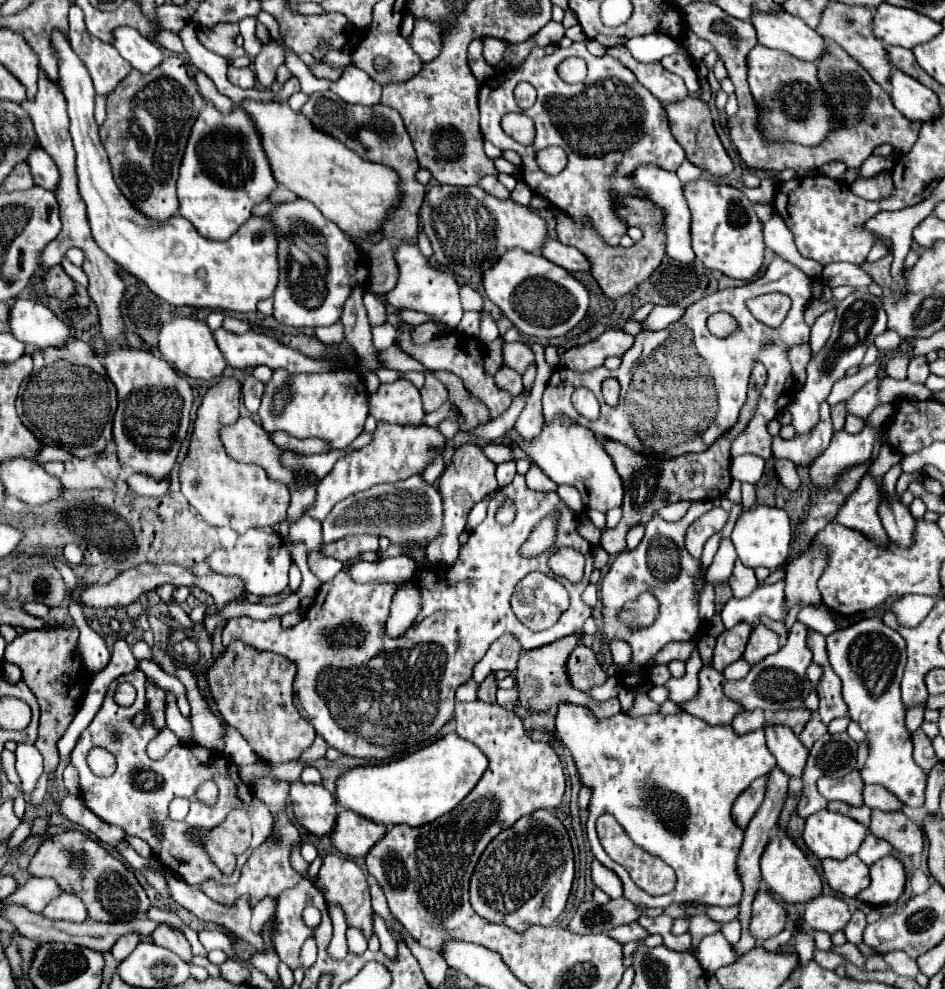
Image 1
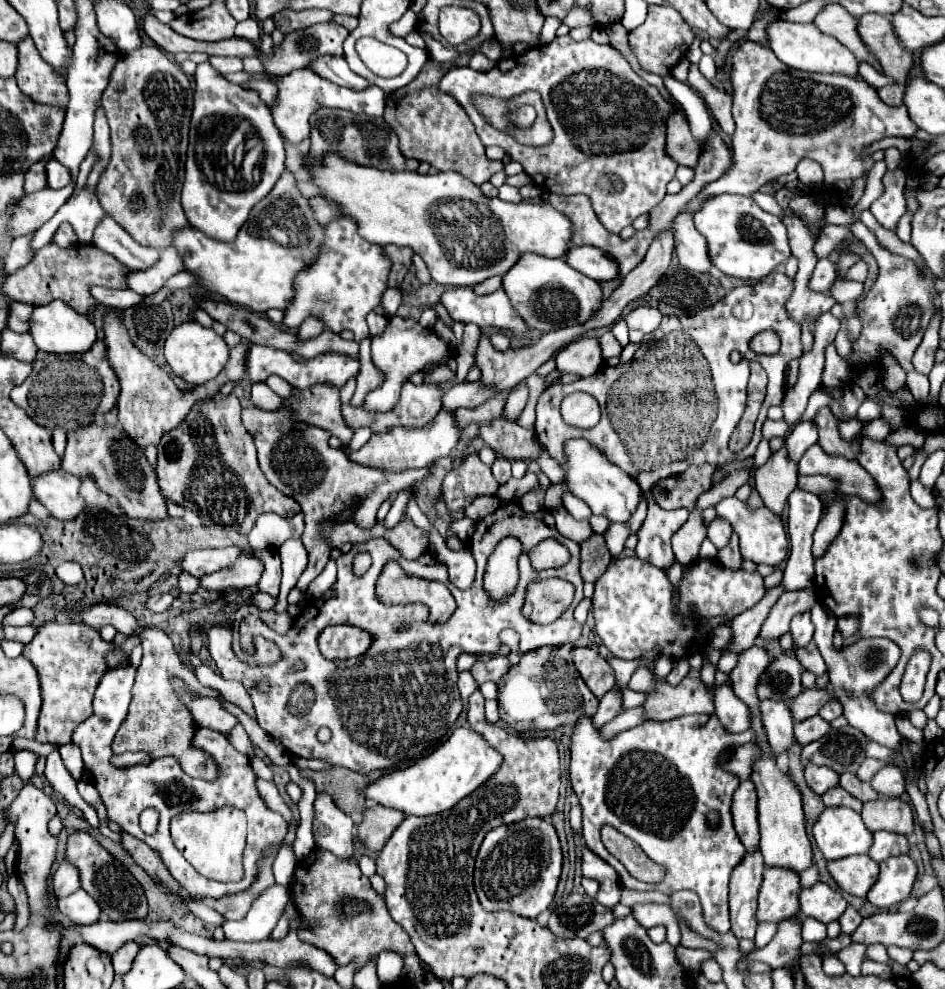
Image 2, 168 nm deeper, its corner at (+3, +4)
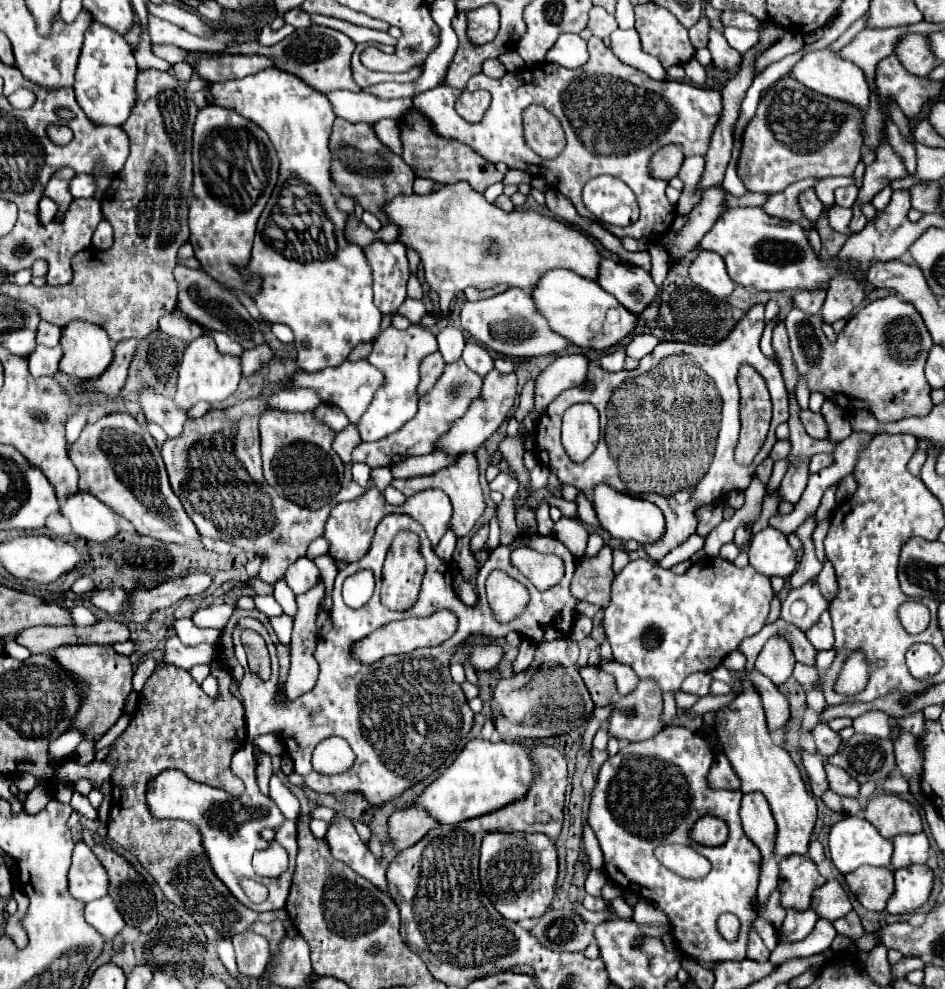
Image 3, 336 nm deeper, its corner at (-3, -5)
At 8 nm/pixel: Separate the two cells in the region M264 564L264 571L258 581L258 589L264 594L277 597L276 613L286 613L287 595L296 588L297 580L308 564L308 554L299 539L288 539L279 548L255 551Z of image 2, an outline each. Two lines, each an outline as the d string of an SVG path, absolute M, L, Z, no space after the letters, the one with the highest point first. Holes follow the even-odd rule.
M288 539L284 545L277 548L282 563L282 578L280 593L274 607L276 613L286 613L288 609L287 595L296 588L297 580L308 564L308 554L299 539Z
M277 548L255 551L255 555L263 561L265 567L256 589L264 594L277 597L280 593L282 578L282 563Z

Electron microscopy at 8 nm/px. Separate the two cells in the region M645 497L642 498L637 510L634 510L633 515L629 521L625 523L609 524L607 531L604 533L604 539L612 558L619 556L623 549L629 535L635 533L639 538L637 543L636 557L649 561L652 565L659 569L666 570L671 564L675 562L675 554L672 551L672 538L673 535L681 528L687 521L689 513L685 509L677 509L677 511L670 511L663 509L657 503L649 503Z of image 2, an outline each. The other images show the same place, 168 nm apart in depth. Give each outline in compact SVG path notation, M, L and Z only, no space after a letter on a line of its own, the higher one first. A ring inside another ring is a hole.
M642 498L637 510L634 510L633 515L629 518L629 521L625 523L609 524L607 531L604 533L604 539L612 558L619 556L623 549L625 549L625 543L629 535L637 533L641 524L644 523L645 516L647 514L647 500Z
M649 503L644 523L637 531L639 538L636 557L649 561L659 569L666 570L675 562L672 551L673 535L687 521L685 509L670 511L657 503Z

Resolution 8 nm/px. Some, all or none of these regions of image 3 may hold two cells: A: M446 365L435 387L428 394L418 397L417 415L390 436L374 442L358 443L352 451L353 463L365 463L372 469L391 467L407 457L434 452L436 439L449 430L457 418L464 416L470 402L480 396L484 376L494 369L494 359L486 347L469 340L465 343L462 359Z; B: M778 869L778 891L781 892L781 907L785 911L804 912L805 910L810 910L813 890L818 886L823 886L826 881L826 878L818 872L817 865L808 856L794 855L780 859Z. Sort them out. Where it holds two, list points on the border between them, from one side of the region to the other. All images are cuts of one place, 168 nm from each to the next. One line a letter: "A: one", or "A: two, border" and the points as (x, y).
A: two, border (462, 359), (472, 371), (483, 377)
B: one

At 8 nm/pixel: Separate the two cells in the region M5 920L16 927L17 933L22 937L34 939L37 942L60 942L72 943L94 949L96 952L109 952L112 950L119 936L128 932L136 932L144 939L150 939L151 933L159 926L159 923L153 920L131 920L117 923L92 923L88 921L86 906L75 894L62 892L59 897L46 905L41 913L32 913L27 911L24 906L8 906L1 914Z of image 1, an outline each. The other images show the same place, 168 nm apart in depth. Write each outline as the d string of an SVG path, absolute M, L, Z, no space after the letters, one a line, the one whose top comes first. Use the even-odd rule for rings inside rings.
M62 892L59 897L46 905L41 916L53 921L87 922L88 913L86 906L75 894Z
M8 906L3 910L1 917L13 924L16 927L17 933L22 937L28 937L37 942L54 941L60 943L72 943L88 947L88 949L94 949L96 952L111 951L113 945L116 944L116 940L119 940L119 936L123 936L123 934L128 932L136 932L136 934L142 938L150 939L151 933L155 932L155 929L159 926L159 923L148 919L117 923L53 921L52 919L47 919L46 917L41 916L41 913L27 911L24 906Z

